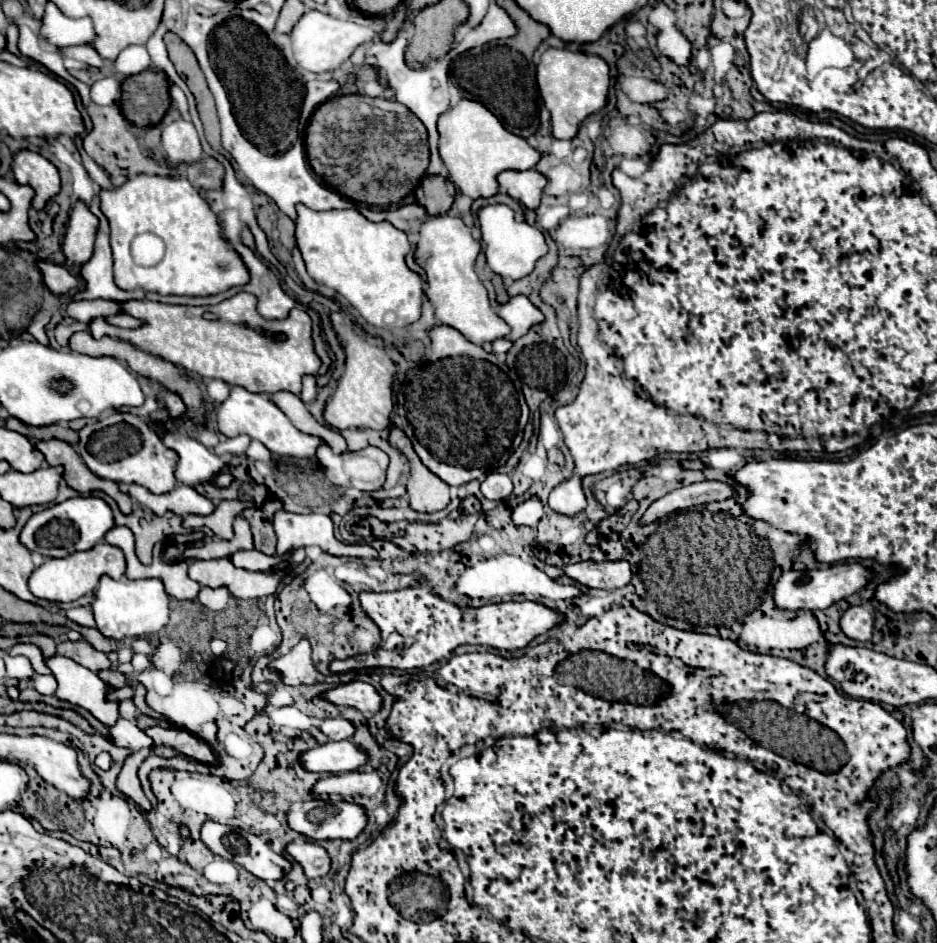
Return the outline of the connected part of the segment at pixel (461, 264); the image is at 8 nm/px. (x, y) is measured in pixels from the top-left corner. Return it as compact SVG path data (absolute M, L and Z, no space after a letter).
M452 216L428 218L420 228L420 240L414 252L414 260L426 272L426 296L436 308L436 318L440 324L448 324L460 330L470 342L484 344L496 338L508 336L510 328L492 310L488 292L474 272L474 260L480 252L480 244L472 238L470 228Z

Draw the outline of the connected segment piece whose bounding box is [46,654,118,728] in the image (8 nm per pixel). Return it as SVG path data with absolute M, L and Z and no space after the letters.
M58 654L48 658L46 664L58 682L56 696L60 700L86 708L94 718L98 718L108 728L116 724L118 706L108 706L106 702L108 686L98 678L96 672Z

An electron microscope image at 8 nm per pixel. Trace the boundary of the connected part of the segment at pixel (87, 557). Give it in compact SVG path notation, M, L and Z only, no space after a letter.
M100 540L92 550L74 552L60 560L54 560L54 558L46 560L42 566L38 566L32 572L28 586L36 598L50 600L50 602L74 602L78 598L82 598L84 594L90 594L96 588L100 576L106 574L114 580L120 580L124 576L124 570L126 570L126 562L124 562L122 550Z

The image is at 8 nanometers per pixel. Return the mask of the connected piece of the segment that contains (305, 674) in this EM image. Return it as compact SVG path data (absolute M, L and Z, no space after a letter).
M306 638L300 640L286 656L274 660L270 668L280 672L284 682L290 686L322 682L322 674L314 670L314 664L310 660L310 644L306 642Z

